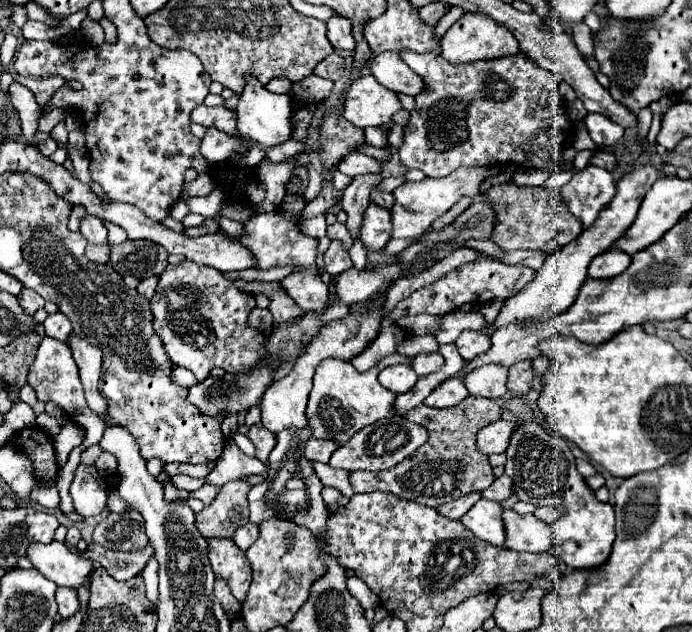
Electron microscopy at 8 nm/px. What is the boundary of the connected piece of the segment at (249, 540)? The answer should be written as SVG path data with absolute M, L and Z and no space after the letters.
M246 523L244 527L240 527L234 535L232 535L232 541L238 545L238 549L242 551L248 551L248 547L258 539L258 525L254 523Z

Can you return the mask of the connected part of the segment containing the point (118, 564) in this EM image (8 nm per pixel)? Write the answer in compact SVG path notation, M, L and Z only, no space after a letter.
M148 543L148 547L144 551L134 551L134 553L132 551L122 553L122 551L112 551L112 549L100 547L100 545L90 545L86 549L86 553L82 553L82 557L92 559L94 563L100 563L114 579L126 581L126 579L142 573L148 559L152 557L152 545Z

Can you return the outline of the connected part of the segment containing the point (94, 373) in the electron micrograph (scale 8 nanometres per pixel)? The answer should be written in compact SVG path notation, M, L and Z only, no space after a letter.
M78 335L70 337L68 347L72 349L74 361L80 369L80 379L86 391L86 401L102 417L106 413L106 399L98 391L100 373L102 373L102 351L98 347L92 347L86 339L80 339Z

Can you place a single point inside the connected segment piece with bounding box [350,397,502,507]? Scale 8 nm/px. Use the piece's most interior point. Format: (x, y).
(449, 466)

